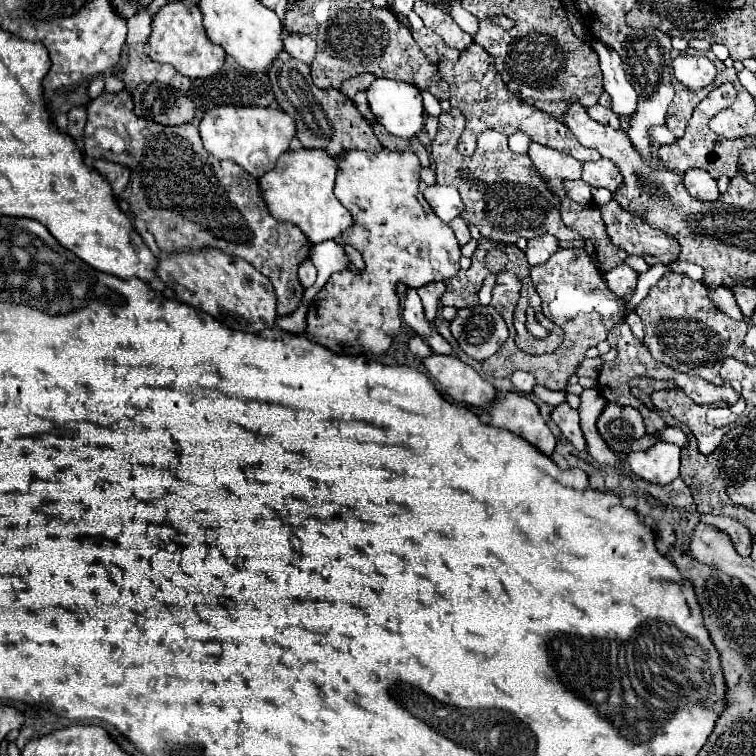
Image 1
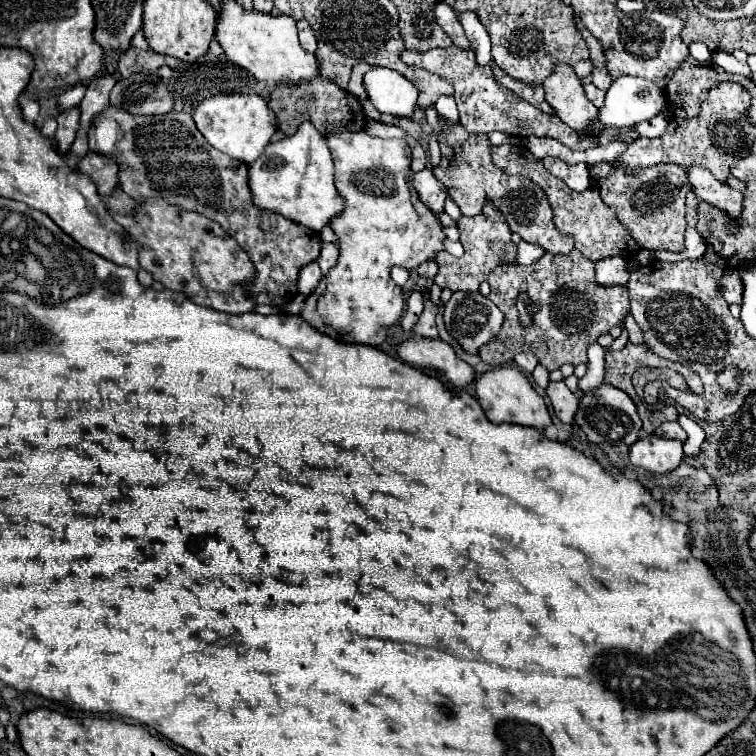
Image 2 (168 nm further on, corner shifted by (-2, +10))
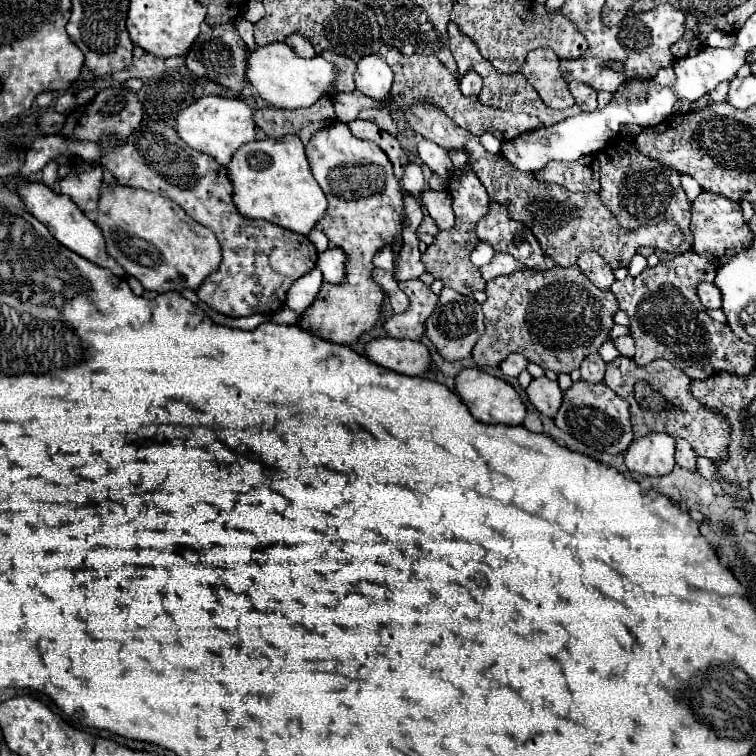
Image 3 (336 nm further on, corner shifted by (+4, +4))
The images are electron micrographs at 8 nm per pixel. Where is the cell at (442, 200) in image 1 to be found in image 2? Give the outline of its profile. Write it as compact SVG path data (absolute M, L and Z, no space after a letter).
M424 168L422 172L416 172L412 178L412 186L418 192L422 204L426 204L434 214L444 210L444 200L448 192L446 192L446 186L442 186L442 182L434 178L432 170Z

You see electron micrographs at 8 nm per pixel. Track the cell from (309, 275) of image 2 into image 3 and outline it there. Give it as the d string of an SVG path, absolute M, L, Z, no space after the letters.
M318 268L310 270L308 274L304 274L302 278L298 278L298 280L290 286L286 304L288 304L294 312L302 314L302 312L314 302L316 294L318 294L318 290L320 290L320 284L322 284L322 274L320 274L320 270L318 270Z

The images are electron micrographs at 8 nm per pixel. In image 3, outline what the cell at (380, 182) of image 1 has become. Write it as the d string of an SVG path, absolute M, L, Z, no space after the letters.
M334 122L320 130L306 144L306 156L316 182L328 198L328 210L318 226L334 246L348 254L348 264L340 284L322 282L316 302L300 316L298 326L322 340L350 346L382 320L385 295L380 284L372 278L372 258L386 244L396 248L396 240L402 234L406 220L404 194L394 176L392 162L382 148L370 140L356 138L344 122Z

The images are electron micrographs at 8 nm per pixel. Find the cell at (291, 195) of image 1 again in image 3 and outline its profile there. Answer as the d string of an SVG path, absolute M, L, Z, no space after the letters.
M296 136L248 142L228 164L228 176L234 186L234 204L242 216L268 220L296 234L308 236L328 208L324 192L312 176L304 144Z

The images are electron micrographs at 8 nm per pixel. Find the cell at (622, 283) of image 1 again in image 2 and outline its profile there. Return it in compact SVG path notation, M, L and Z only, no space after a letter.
M608 256L596 262L596 280L602 286L624 286L628 276L626 260L620 256Z

